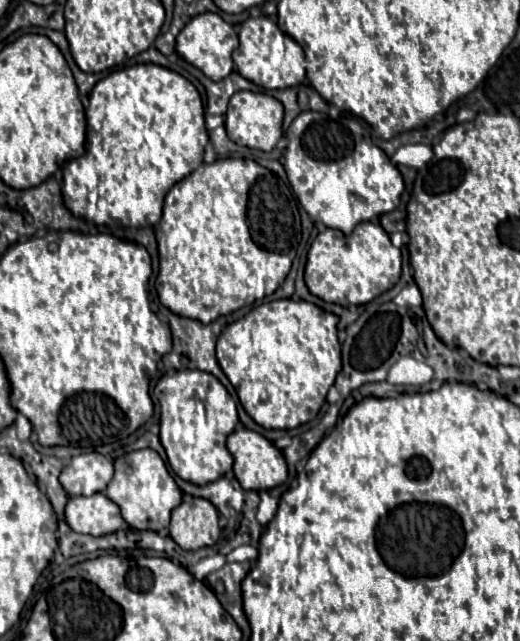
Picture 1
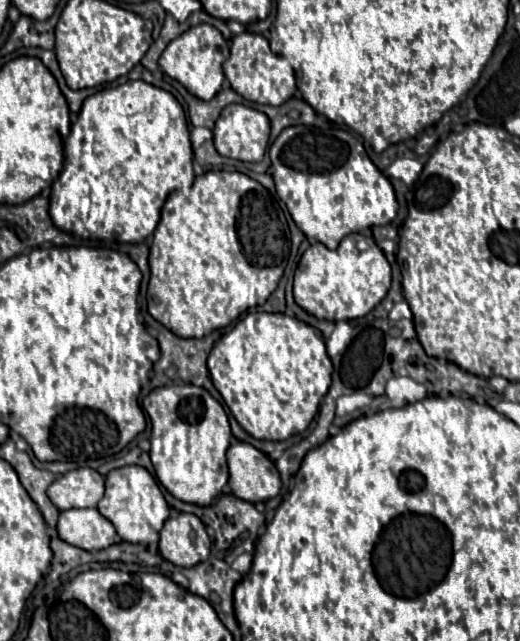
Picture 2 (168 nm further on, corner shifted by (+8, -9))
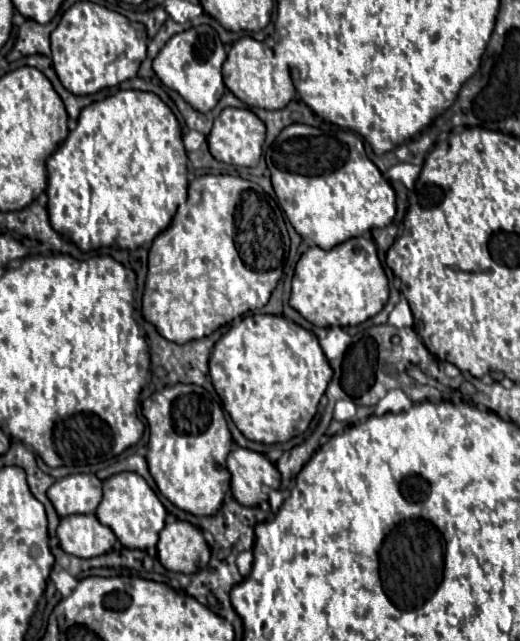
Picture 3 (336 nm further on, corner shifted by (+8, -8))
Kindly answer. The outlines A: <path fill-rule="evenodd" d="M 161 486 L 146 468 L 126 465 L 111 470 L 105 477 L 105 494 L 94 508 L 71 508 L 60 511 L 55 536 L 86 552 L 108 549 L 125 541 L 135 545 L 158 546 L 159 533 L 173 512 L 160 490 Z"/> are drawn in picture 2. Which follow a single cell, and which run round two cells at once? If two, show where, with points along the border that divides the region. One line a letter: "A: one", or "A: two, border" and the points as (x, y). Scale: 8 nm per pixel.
A: two, border (97, 507), (111, 523), (121, 540)

